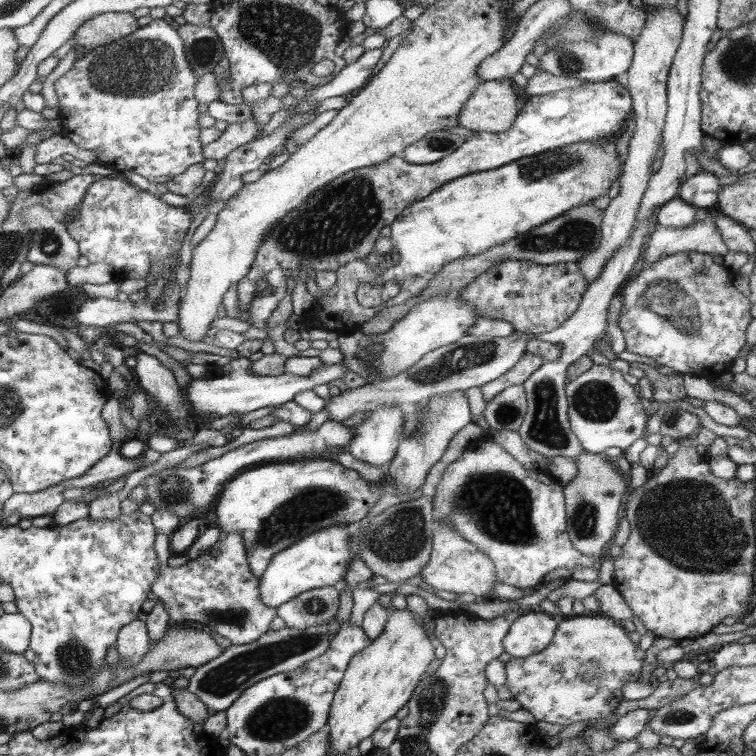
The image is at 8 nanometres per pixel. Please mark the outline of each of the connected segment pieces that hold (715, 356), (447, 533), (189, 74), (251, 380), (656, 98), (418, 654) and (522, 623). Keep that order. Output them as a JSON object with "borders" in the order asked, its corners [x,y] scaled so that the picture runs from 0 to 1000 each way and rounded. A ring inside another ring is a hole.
{"borders":[[[[905,332],[888,336],[886,339],[878,339],[862,347],[857,354],[848,354],[845,358],[841,357],[821,381],[825,397],[823,397],[823,410],[820,410],[817,429],[819,434],[824,438],[827,460],[833,467],[862,474],[870,483],[881,484],[898,495],[913,495],[933,500],[942,497],[942,495],[955,495],[960,487],[966,487],[968,476],[979,468],[981,458],[987,458],[987,434],[989,433],[989,427],[992,427],[992,422],[995,422],[995,418],[992,418],[992,397],[981,386],[976,386],[971,381],[968,370],[971,370],[971,365],[968,365],[968,360],[963,354],[947,349],[942,344],[942,337],[929,336],[926,332]]],[[[579,690],[577,704],[571,706],[571,730],[569,742],[558,750],[557,762],[561,763],[562,774],[569,780],[593,780],[608,786],[627,786],[632,792],[652,792],[652,776],[659,771],[660,761],[656,759],[656,746],[640,733],[632,722],[611,712],[598,696]]],[[[204,25],[197,33],[180,40],[180,45],[171,45],[167,50],[130,61],[118,70],[108,73],[87,98],[71,108],[71,116],[77,127],[77,155],[81,157],[82,164],[82,172],[79,172],[78,177],[95,185],[103,196],[127,198],[128,214],[148,222],[153,230],[179,228],[194,235],[201,246],[209,241],[220,241],[228,237],[228,234],[241,230],[254,218],[269,216],[271,212],[270,192],[269,188],[265,188],[265,164],[262,164],[262,151],[265,151],[262,148],[263,131],[258,128],[258,114],[262,110],[262,103],[259,103],[258,94],[254,93],[253,83],[249,82],[246,61],[243,61],[242,50],[238,49],[235,36],[238,33],[234,33],[233,29],[228,29],[225,25]]],[[[315,472],[296,485],[279,484],[276,495],[255,501],[242,516],[257,548],[288,546],[294,550],[319,550],[344,540],[368,538],[388,530],[392,521],[414,516],[415,511],[435,509],[439,503],[454,501],[459,487],[454,481],[421,484],[410,497],[390,497],[373,493],[368,497],[348,497],[331,493],[332,478]]],[[[868,8],[868,12],[860,15],[852,30],[852,38],[847,38],[847,46],[841,52],[835,90],[824,101],[831,128],[836,131],[836,151],[841,159],[841,169],[833,183],[831,204],[828,204],[828,212],[817,235],[820,254],[798,278],[792,325],[786,333],[772,336],[767,344],[762,345],[767,351],[767,358],[775,366],[776,377],[794,366],[799,348],[804,348],[807,337],[812,337],[815,329],[828,321],[836,308],[847,265],[856,250],[857,239],[865,230],[862,214],[868,212],[870,196],[877,188],[877,168],[881,164],[884,148],[882,103],[886,101],[888,86],[892,85],[893,71],[903,50],[905,33],[906,29],[894,8]]],[[[536,802],[530,807],[520,807],[512,816],[508,836],[471,865],[471,870],[466,869],[466,886],[455,890],[455,907],[443,915],[439,955],[431,959],[438,979],[433,999],[450,999],[474,987],[476,979],[492,974],[505,956],[537,934],[569,876],[577,873],[574,857],[577,854],[563,841],[563,831],[553,825],[542,807]]],[[[701,810],[688,813],[677,824],[664,853],[667,861],[680,870],[701,869],[722,858],[730,841],[734,841],[735,820],[733,815],[718,810]]]]}

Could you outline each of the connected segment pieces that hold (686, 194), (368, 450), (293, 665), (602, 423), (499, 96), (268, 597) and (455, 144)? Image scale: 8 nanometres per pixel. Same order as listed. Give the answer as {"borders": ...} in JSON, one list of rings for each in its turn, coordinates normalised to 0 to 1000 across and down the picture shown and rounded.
{"borders":[[[[926,225],[921,230],[905,235],[896,259],[903,266],[925,275],[939,275],[951,265],[950,249],[954,238],[944,229]]],[[[533,538],[500,540],[466,565],[466,583],[459,598],[471,608],[488,615],[511,618],[521,608],[529,583],[534,579],[536,548]]],[[[440,816],[435,823],[402,833],[381,829],[368,835],[354,833],[353,839],[331,852],[298,852],[296,862],[290,869],[284,869],[284,873],[261,884],[261,888],[250,898],[247,911],[262,921],[262,925],[275,938],[286,940],[304,938],[321,915],[325,915],[327,910],[337,906],[339,902],[364,892],[393,885],[433,862],[439,843],[447,839],[450,829],[452,825],[447,825]]],[[[784,481],[772,495],[750,503],[750,550],[771,595],[799,599],[804,593],[821,593],[828,598],[833,587],[853,577],[857,548],[847,534],[847,524],[839,511],[833,511],[823,497],[825,495],[820,489],[812,489],[806,483]]],[[[676,104],[638,107],[608,146],[607,167],[628,175],[659,177],[680,167],[687,148],[685,122]]],[[[444,693],[413,704],[405,712],[366,731],[344,762],[344,791],[356,804],[385,795],[396,786],[429,775],[446,775],[458,759],[463,743],[463,705],[468,694]]],[[[587,172],[571,175],[534,197],[533,209],[542,217],[579,214],[587,205],[601,201],[615,188],[611,180],[593,177]]]]}

